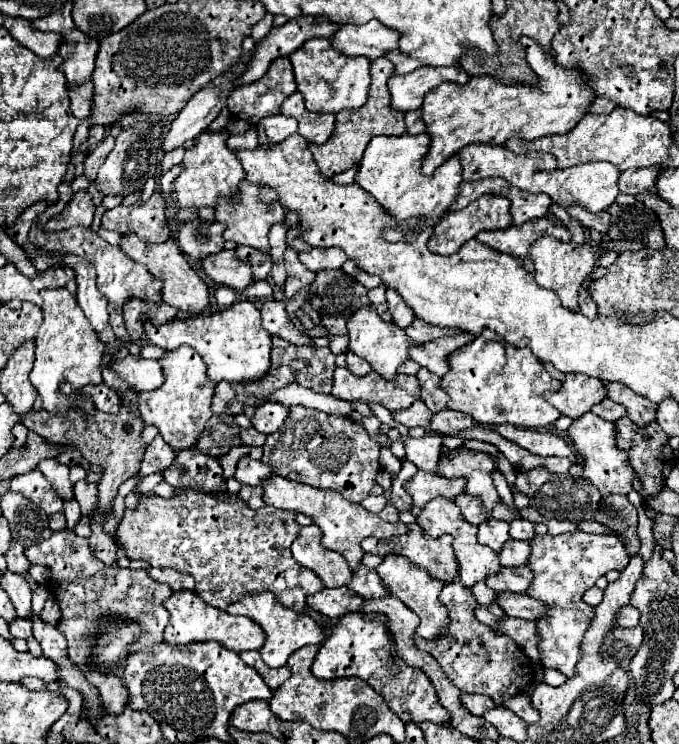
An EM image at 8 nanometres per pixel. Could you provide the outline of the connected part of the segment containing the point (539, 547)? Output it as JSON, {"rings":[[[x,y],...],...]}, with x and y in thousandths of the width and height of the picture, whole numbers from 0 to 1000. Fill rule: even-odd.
{"rings":[[[822,718],[822,720],[786,720],[781,726],[784,742],[778,747],[778,763],[784,766],[786,777],[778,788],[775,798],[781,804],[798,806],[804,812],[801,831],[789,833],[792,849],[792,871],[795,871],[795,890],[801,898],[825,901],[834,909],[848,906],[848,892],[854,887],[854,866],[857,858],[875,831],[875,817],[857,809],[857,798],[878,785],[884,774],[898,766],[919,766],[928,755],[919,734],[907,720],[890,718]]]}

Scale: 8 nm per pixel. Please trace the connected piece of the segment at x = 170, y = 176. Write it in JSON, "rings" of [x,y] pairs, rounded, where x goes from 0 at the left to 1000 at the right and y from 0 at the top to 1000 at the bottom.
{"rings":[[[267,220],[259,222],[256,226],[237,235],[236,247],[240,262],[247,263],[253,261],[255,245],[265,233],[265,228],[268,228]]]}

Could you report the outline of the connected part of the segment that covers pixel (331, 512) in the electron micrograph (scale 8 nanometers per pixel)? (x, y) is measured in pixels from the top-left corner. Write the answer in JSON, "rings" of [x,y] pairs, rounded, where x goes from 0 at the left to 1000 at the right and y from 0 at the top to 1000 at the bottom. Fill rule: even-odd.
{"rings":[[[398,640],[395,645],[389,645],[386,656],[389,656],[389,675],[395,680],[415,683],[415,685],[433,685],[433,688],[445,688],[445,691],[457,694],[462,699],[462,704],[474,712],[477,737],[501,742],[518,766],[524,766],[530,761],[533,747],[536,747],[536,739],[530,737],[533,723],[539,723],[539,720],[574,723],[574,720],[598,718],[598,704],[566,702],[557,691],[542,688],[539,683],[533,683],[533,677],[521,677],[521,675],[510,672],[495,659],[468,659],[468,656],[459,656],[451,651],[436,651],[415,640]]]}

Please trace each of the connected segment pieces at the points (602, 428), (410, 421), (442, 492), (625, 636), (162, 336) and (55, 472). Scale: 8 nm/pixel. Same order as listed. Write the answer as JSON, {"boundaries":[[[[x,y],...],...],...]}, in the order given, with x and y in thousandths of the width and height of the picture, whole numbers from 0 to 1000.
{"boundaries":[[[[863,554],[860,559],[854,559],[851,565],[842,567],[842,573],[837,575],[837,583],[848,599],[851,613],[857,616],[860,642],[866,642],[884,659],[887,667],[925,664],[928,661],[934,632],[928,626],[925,610],[916,608],[904,594],[904,570],[901,567],[892,567],[884,559]]],[[[613,538],[604,548],[598,551],[586,551],[586,554],[577,554],[577,562],[586,567],[586,570],[595,570],[598,575],[604,573],[622,573],[627,578],[627,583],[648,583],[642,578],[633,575],[633,567],[636,567],[636,556],[630,554],[630,548],[624,546],[622,538]]],[[[616,632],[601,648],[598,648],[598,661],[607,667],[610,677],[624,683],[624,677],[636,669],[669,669],[683,661],[686,645],[683,642],[654,642],[639,634],[624,634]]],[[[943,841],[934,844],[907,844],[904,847],[904,858],[907,860],[919,860],[925,866],[925,871],[940,871],[948,860],[948,849]]],[[[356,403],[345,411],[303,422],[289,427],[271,427],[271,430],[250,430],[242,435],[224,435],[221,427],[209,425],[215,454],[239,465],[242,470],[256,470],[268,462],[283,465],[306,489],[306,505],[315,513],[336,511],[336,513],[362,513],[362,511],[380,511],[386,508],[398,495],[398,446],[392,446],[383,435],[383,417],[374,406]]],[[[68,616],[68,618],[59,618],[53,632],[59,632],[65,637],[65,642],[77,651],[77,656],[85,661],[88,669],[103,672],[109,667],[109,661],[106,661],[109,653],[106,653],[106,648],[100,642],[100,626],[88,624],[80,616]]]]}

